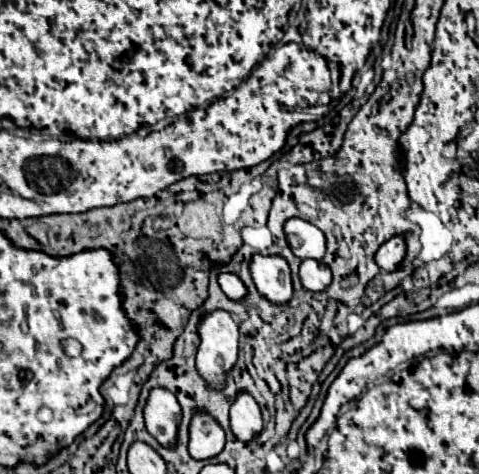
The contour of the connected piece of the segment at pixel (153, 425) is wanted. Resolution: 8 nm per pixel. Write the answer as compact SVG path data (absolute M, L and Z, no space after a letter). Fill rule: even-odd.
M153 387L143 409L147 431L165 447L175 443L177 425L181 421L181 407L177 397L167 389Z

